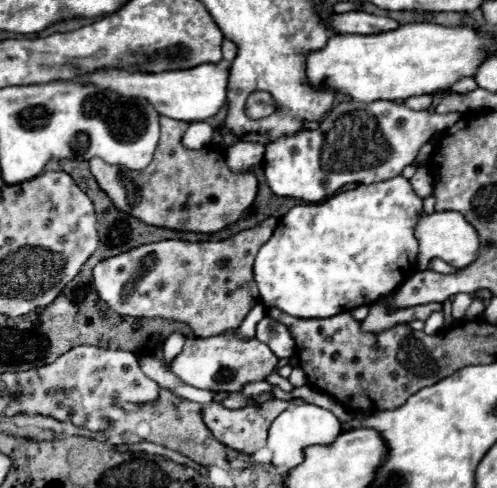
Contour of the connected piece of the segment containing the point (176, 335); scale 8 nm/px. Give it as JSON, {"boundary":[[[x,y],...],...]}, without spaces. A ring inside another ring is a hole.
{"boundary":[[[172,332],[166,338],[166,342],[164,342],[164,358],[166,358],[166,364],[170,364],[172,362],[172,356],[176,356],[182,350],[184,342],[186,342],[186,338],[180,332]]]}

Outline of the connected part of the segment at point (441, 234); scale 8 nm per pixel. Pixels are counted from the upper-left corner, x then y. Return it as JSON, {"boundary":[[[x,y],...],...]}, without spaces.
{"boundary":[[[446,210],[446,212],[418,214],[416,226],[414,226],[414,236],[418,240],[418,270],[426,270],[426,266],[432,258],[442,258],[444,262],[448,262],[454,268],[464,268],[476,258],[476,248],[478,248],[476,230],[472,228],[472,224],[468,224],[464,220],[464,216],[460,216],[460,212]]]}

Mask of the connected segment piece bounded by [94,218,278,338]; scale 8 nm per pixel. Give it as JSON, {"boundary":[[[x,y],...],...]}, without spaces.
{"boundary":[[[266,218],[258,226],[220,242],[164,240],[138,246],[116,258],[106,258],[96,266],[96,290],[100,298],[122,316],[160,316],[186,322],[200,338],[232,332],[260,300],[252,264],[258,250],[270,240],[276,224],[276,218]]]}

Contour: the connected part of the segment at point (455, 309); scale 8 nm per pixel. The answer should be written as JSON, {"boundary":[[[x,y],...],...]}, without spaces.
{"boundary":[[[464,292],[452,296],[452,314],[454,314],[454,318],[460,320],[464,316],[466,308],[470,306],[470,302],[472,302],[472,296],[470,294],[464,294]]]}

